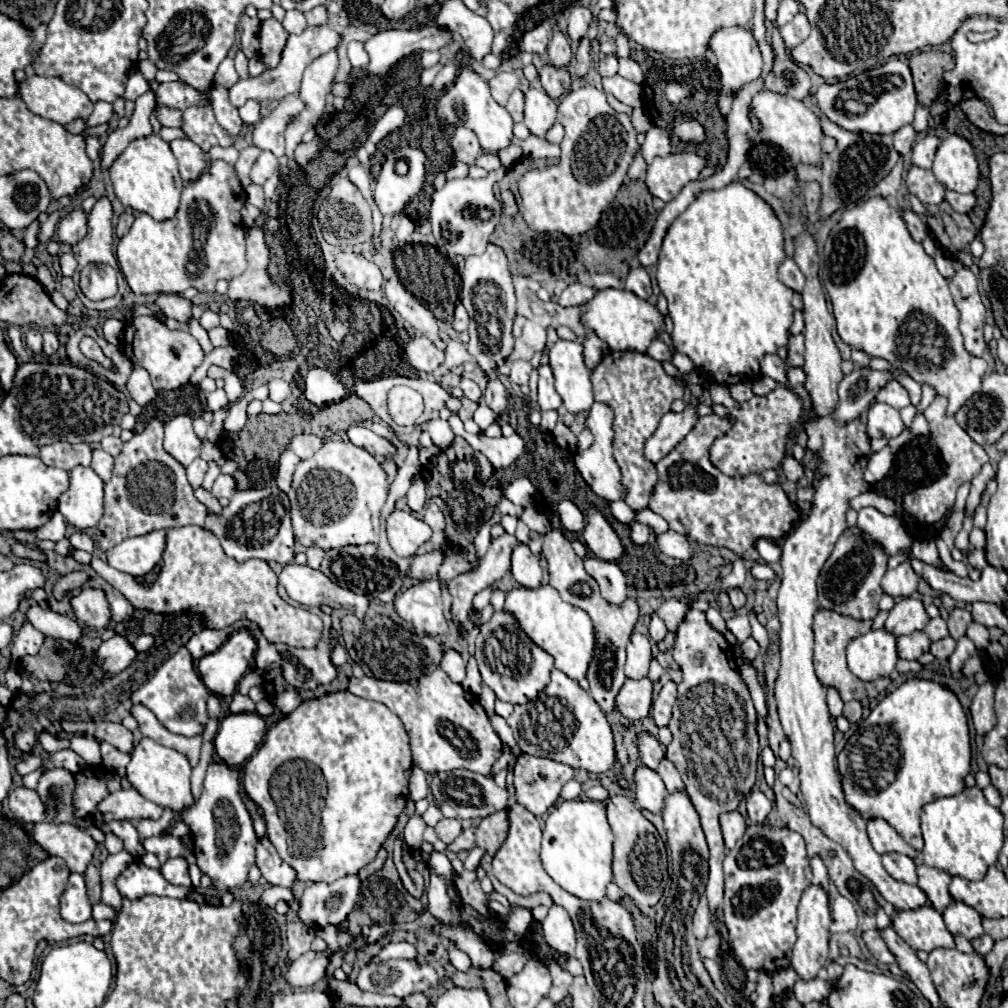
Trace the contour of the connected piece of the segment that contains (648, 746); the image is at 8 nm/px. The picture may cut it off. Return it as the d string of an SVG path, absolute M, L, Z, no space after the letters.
M638 732L634 742L638 746L638 754L640 754L642 762L648 768L656 770L656 764L660 762L660 756L664 756L664 746L650 732Z

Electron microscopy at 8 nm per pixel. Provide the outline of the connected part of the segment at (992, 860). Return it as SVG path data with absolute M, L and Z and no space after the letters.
M966 788L964 792L938 798L922 808L922 836L924 836L924 864L942 870L950 876L966 880L982 880L986 870L996 864L998 852L1004 844L1004 816L990 806L980 788Z

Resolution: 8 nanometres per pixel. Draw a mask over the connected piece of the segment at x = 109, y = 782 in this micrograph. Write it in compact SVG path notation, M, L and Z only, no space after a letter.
M84 766L76 774L74 814L78 818L86 818L94 812L100 800L116 790L120 790L120 776L116 776L116 772L106 766Z

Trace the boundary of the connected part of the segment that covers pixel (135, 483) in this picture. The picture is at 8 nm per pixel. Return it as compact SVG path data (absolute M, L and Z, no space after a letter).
M154 418L144 432L134 434L134 438L124 444L120 456L116 456L112 478L104 484L104 516L98 524L100 550L108 550L126 538L144 536L162 528L186 524L204 526L208 508L196 500L194 490L186 480L184 466L164 452L162 436L162 422Z

